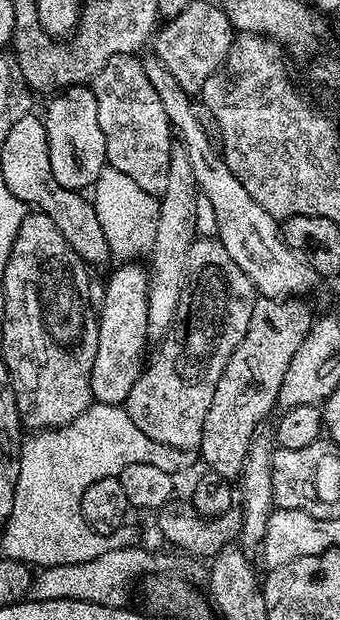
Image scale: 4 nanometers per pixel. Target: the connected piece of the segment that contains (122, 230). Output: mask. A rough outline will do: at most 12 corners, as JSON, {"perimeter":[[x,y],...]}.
{"perimeter":[[109,165],[96,184],[107,245],[134,261],[156,237],[156,203]]}

